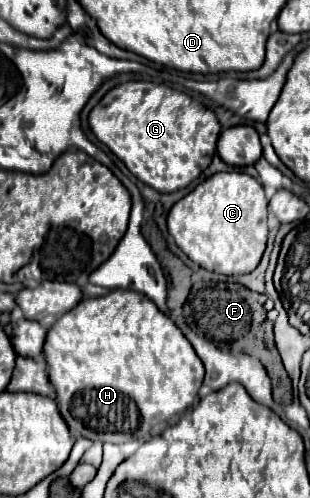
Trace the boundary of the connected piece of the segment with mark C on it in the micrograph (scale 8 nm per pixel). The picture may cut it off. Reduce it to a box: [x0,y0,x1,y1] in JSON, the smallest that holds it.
[167,173,267,275]

